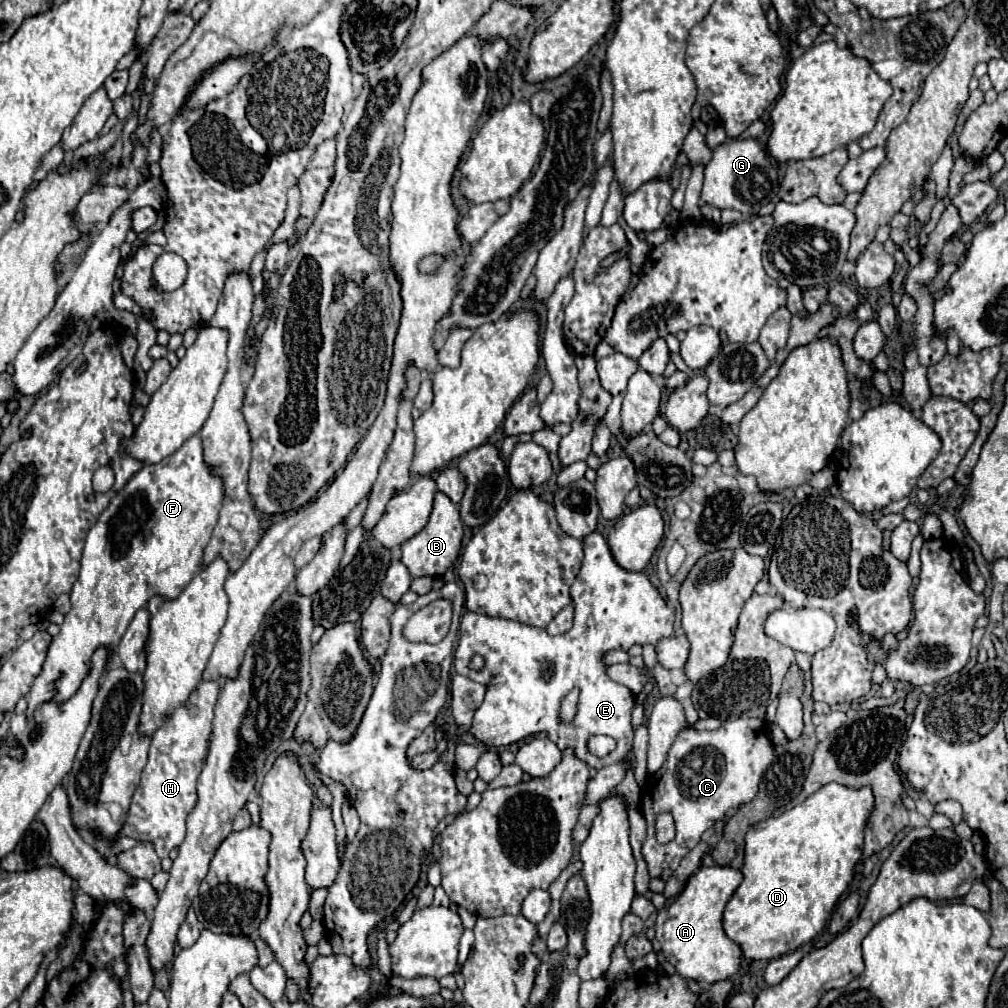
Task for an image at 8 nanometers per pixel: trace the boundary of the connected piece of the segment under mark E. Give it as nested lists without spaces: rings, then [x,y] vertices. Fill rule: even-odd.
[[[589,534],[583,540],[583,550],[585,560],[581,572],[570,588],[574,618],[569,632],[549,636],[543,628],[467,612],[459,626],[465,630],[461,630],[455,650],[455,670],[479,684],[489,684],[485,700],[475,710],[471,724],[471,734],[481,744],[499,748],[547,732],[561,750],[567,746],[575,748],[581,760],[587,760],[591,768],[599,770],[607,764],[621,762],[631,750],[631,710],[635,704],[633,692],[605,674],[601,654],[613,648],[629,650],[633,644],[657,644],[661,638],[673,636],[675,614],[643,572],[627,572],[613,560],[601,534]],[[475,654],[485,658],[481,670],[469,668]],[[573,686],[581,690],[579,712],[571,722],[563,722],[559,718],[561,700]],[[595,734],[611,736],[617,742],[615,750],[607,756],[591,754],[587,740]]]

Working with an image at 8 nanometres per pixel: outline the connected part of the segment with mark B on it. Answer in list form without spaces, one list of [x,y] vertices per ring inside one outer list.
[[[437,492],[435,494],[435,502],[433,502],[433,510],[431,510],[431,516],[429,516],[429,522],[425,524],[425,528],[419,534],[409,538],[401,546],[401,552],[403,552],[401,560],[409,568],[413,578],[417,578],[417,576],[443,576],[445,570],[459,556],[461,538],[463,538],[463,522],[461,522],[457,504],[453,504],[447,494]]]

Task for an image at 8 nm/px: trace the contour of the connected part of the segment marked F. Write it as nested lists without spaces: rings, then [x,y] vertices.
[[[191,436],[175,454],[163,458],[159,464],[143,466],[127,484],[121,488],[107,510],[99,516],[97,524],[89,530],[83,558],[81,574],[71,590],[71,610],[65,616],[61,632],[53,638],[43,670],[31,686],[27,714],[35,712],[39,704],[55,698],[59,702],[71,698],[83,676],[87,676],[91,666],[91,654],[97,646],[107,646],[115,652],[123,632],[133,620],[135,612],[147,604],[155,594],[173,600],[195,576],[203,562],[203,550],[209,544],[211,532],[217,524],[221,502],[223,502],[223,480],[215,470],[203,460],[203,446],[199,436]]]

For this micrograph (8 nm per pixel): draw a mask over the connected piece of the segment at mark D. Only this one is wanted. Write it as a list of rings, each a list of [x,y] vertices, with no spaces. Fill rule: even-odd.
[[[831,782],[831,784],[825,784],[823,788],[819,788],[815,794],[811,794],[803,804],[783,812],[781,816],[761,820],[761,822],[757,822],[755,826],[749,828],[749,832],[745,836],[745,860],[743,860],[743,868],[741,868],[743,882],[735,890],[735,894],[731,896],[731,900],[725,906],[725,912],[723,912],[723,930],[741,948],[745,958],[751,958],[751,960],[773,960],[773,958],[779,958],[783,954],[795,952],[801,944],[811,942],[823,930],[823,926],[825,926],[827,918],[831,916],[839,896],[847,890],[849,882],[853,880],[853,866],[857,864],[857,860],[861,858],[861,852],[863,852],[863,828],[865,828],[867,816],[871,814],[871,808],[873,808],[873,794],[871,794],[869,788],[851,790],[851,788],[843,788],[841,784]]]

